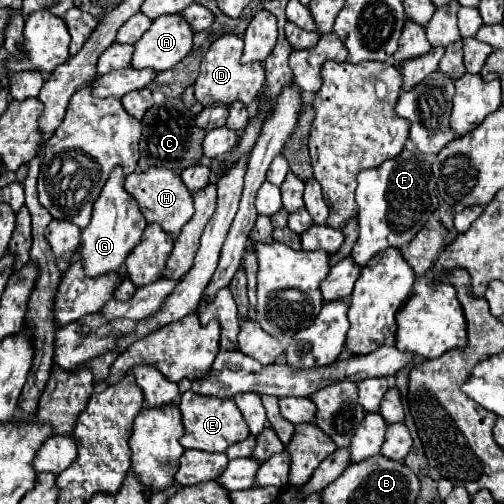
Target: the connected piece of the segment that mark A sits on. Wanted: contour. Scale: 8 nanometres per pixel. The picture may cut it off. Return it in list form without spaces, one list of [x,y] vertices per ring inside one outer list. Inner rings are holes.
[[[159,16],[141,40],[133,44],[131,68],[165,72],[181,62],[193,46],[193,30],[183,16]]]

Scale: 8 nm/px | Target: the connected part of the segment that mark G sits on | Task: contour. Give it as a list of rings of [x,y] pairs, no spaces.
[[[115,168],[111,172],[107,184],[103,186],[99,198],[93,204],[93,216],[91,216],[89,226],[81,230],[79,258],[85,268],[85,276],[89,276],[89,278],[117,272],[123,266],[129,252],[139,244],[141,234],[147,226],[135,198],[125,192],[123,182],[125,182],[125,176],[123,176],[121,168]]]

